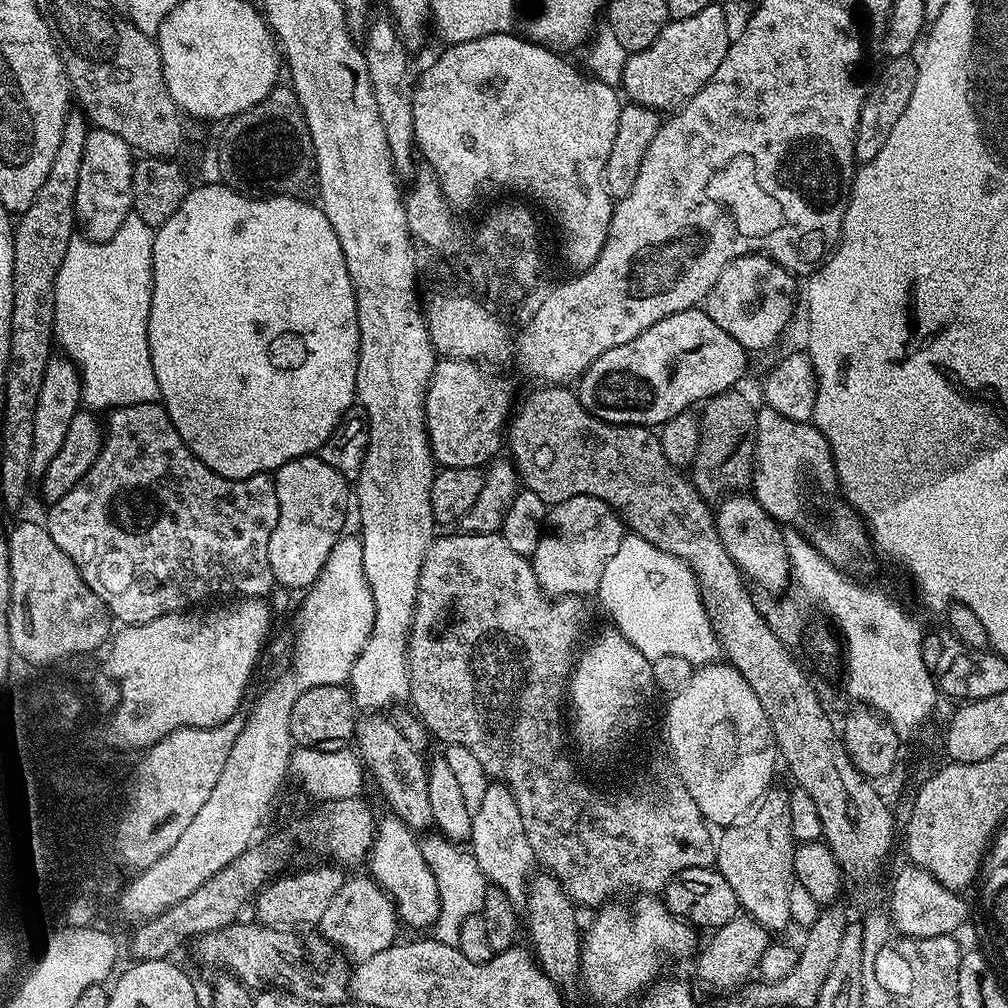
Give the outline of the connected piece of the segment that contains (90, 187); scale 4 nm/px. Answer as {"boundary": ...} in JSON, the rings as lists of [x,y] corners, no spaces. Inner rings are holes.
{"boundary":[[[93,127],[82,150],[82,170],[78,174],[76,191],[76,218],[82,225],[83,235],[89,240],[109,240],[126,222],[132,211],[134,186],[134,150],[118,134]]]}

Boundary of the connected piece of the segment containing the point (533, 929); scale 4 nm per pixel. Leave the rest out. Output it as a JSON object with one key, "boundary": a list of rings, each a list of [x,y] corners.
{"boundary":[[[536,874],[531,877],[526,897],[526,930],[528,926],[528,936],[532,939],[530,948],[540,968],[555,982],[565,997],[571,998],[576,992],[576,984],[578,988],[580,976],[582,924],[580,928],[576,921],[577,905],[564,893],[564,887],[551,874],[542,875],[544,876]]]}

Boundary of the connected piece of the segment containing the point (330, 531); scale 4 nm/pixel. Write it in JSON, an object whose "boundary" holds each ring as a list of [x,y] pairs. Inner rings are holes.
{"boundary":[[[316,454],[286,462],[276,469],[274,479],[278,494],[278,526],[274,526],[274,534],[270,534],[270,570],[279,587],[307,590],[318,578],[322,566],[326,566],[330,550],[334,550],[336,541],[345,531],[344,515],[348,508],[350,512],[350,484],[334,466],[326,466]]]}

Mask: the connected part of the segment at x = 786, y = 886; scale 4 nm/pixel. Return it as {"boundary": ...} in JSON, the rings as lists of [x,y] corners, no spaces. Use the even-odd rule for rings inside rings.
{"boundary":[[[773,786],[769,788],[747,819],[725,827],[721,831],[724,833],[721,836],[719,833],[716,840],[716,862],[714,865],[716,871],[722,874],[722,878],[726,878],[726,882],[730,882],[730,890],[734,890],[741,909],[772,934],[776,934],[776,932],[780,932],[784,927],[789,927],[792,924],[790,886],[796,878],[794,874],[794,850],[797,841],[793,840],[790,830],[788,793],[787,787]]]}

